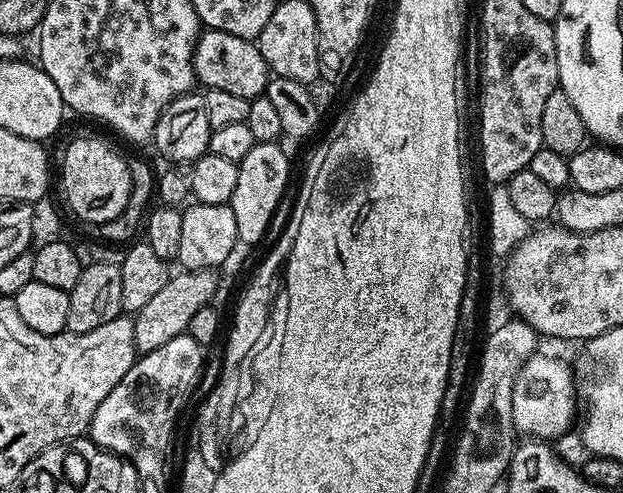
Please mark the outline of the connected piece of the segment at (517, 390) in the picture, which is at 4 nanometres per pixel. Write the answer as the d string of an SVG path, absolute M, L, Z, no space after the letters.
M537 354L522 368L512 395L512 423L517 429L530 432L531 437L551 441L551 436L563 434L568 418L572 414L574 382L570 368L552 356Z

